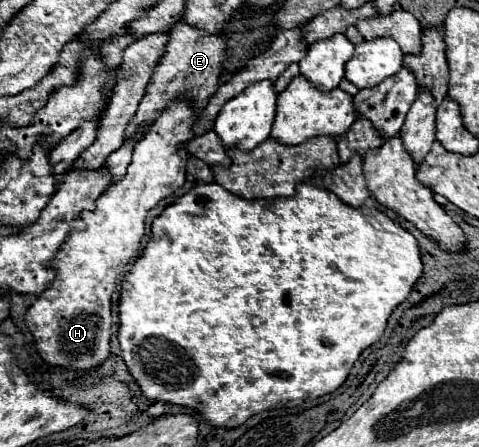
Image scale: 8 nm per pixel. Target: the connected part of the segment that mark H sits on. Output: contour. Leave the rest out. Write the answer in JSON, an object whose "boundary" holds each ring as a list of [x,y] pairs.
{"boundary":[[[179,99],[171,103],[165,113],[149,127],[149,131],[141,137],[141,141],[133,149],[133,161],[127,169],[125,179],[121,183],[109,185],[109,189],[95,201],[95,211],[83,213],[83,221],[87,223],[85,231],[69,233],[65,245],[61,245],[59,253],[51,259],[49,267],[55,269],[55,279],[49,287],[37,297],[37,301],[27,309],[25,323],[33,333],[37,343],[37,353],[41,359],[53,367],[75,369],[77,373],[85,375],[91,369],[99,367],[109,357],[109,339],[111,339],[111,295],[115,291],[117,279],[125,273],[127,263],[137,255],[141,247],[141,239],[145,235],[145,217],[147,211],[157,207],[159,201],[171,197],[177,189],[185,185],[185,165],[187,153],[183,143],[193,139],[191,127],[195,125],[197,115],[187,99]]]}

